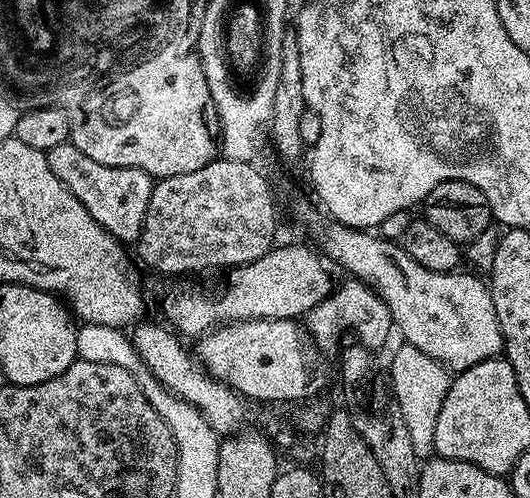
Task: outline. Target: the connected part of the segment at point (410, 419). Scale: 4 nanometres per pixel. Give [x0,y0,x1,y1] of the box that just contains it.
[388,342,451,458]

